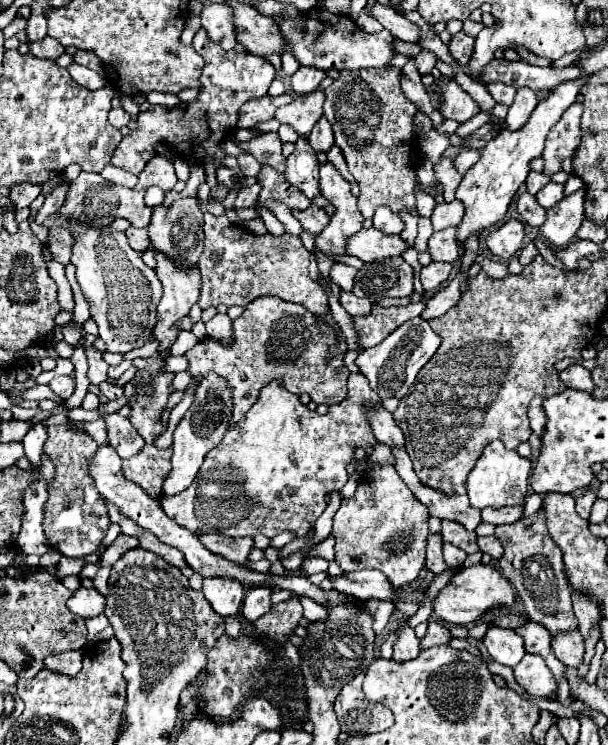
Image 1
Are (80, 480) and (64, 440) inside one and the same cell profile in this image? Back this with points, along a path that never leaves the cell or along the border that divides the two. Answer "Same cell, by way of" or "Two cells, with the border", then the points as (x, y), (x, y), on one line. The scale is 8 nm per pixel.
Same cell, by way of (76, 461)

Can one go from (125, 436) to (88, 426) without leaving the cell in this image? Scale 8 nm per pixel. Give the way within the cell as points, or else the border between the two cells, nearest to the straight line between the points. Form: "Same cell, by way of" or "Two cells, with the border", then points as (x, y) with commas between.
Two cells, with the border (104, 418), (104, 421), (106, 421), (106, 431), (107, 438), (109, 438), (109, 445)

